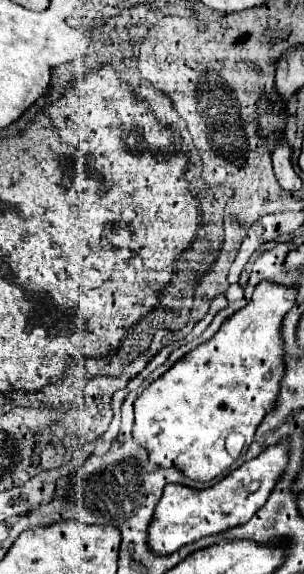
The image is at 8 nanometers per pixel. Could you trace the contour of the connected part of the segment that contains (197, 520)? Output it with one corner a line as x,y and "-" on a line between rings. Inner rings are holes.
271,446
263,454
245,462
241,468
233,470
227,478
207,490
193,490
179,484
167,484
149,524
149,550
159,556
167,556
203,536
221,534
245,524
265,504
277,478
281,476
281,470
285,468
285,462
285,446

